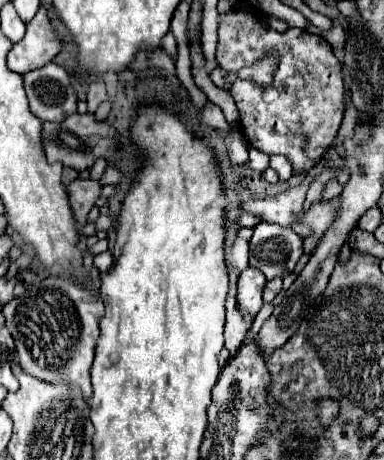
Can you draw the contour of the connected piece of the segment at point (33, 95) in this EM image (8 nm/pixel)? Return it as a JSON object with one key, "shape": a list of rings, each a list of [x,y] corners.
{"shape":[[[49,63],[37,71],[29,71],[23,79],[29,107],[41,121],[59,123],[77,113],[77,95],[63,67]]]}

